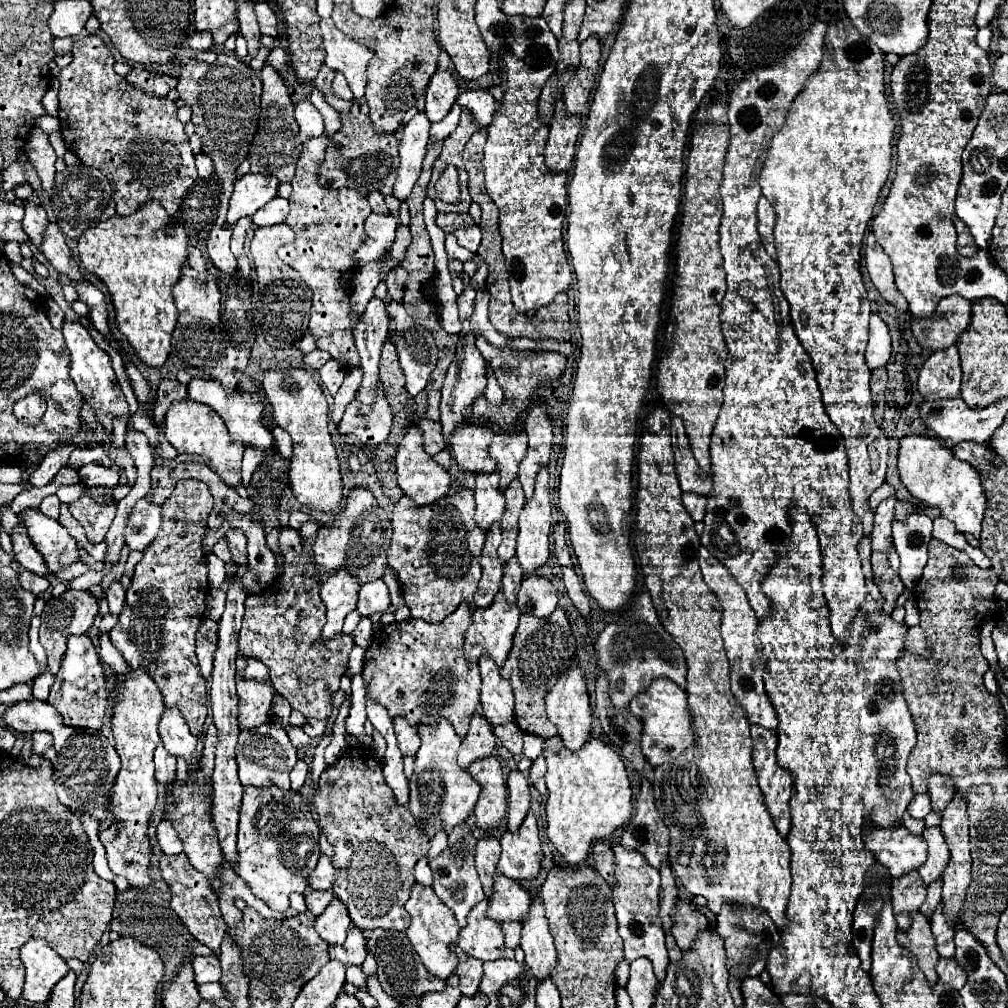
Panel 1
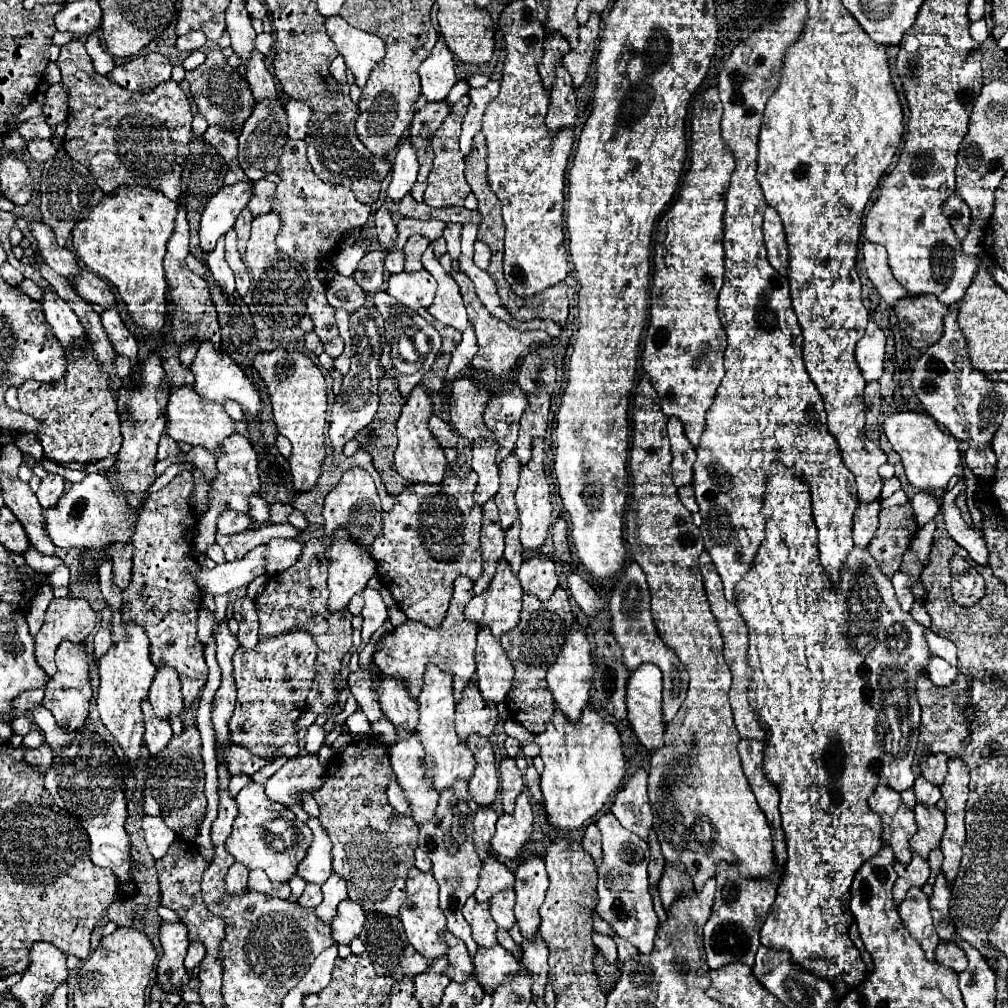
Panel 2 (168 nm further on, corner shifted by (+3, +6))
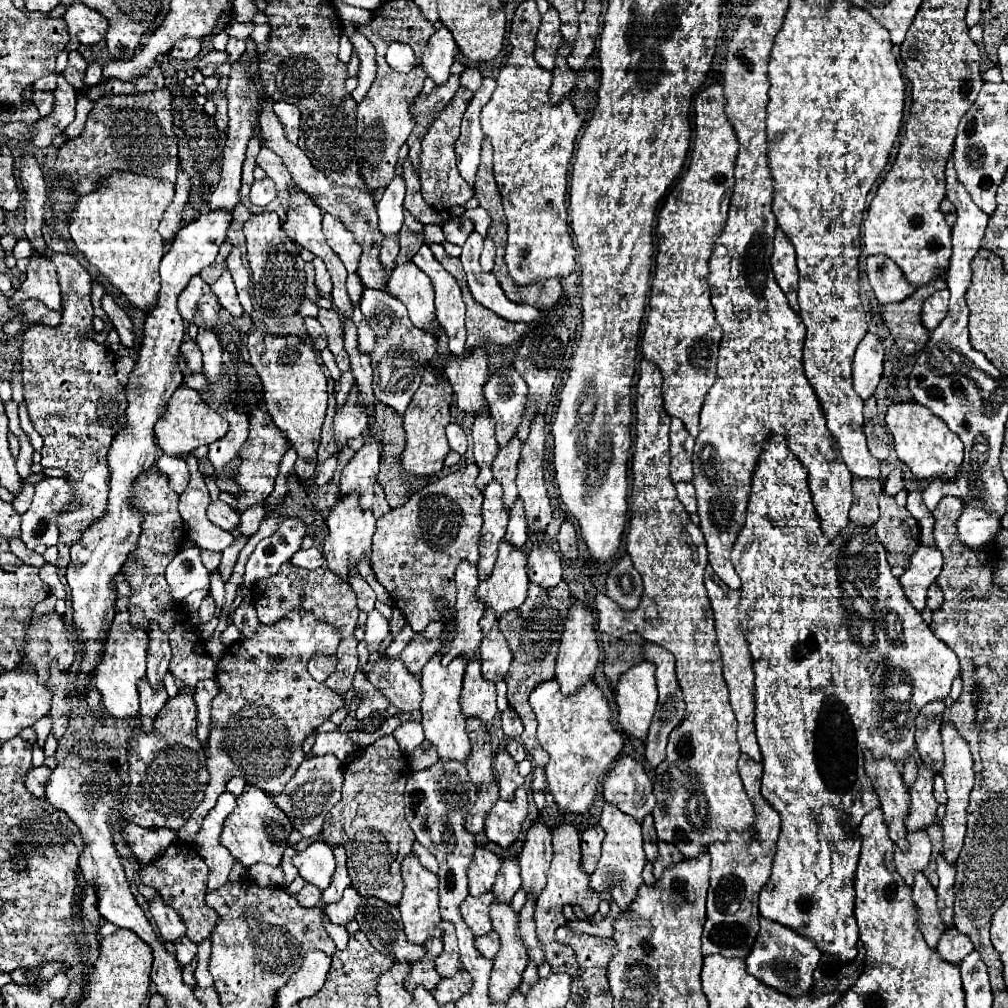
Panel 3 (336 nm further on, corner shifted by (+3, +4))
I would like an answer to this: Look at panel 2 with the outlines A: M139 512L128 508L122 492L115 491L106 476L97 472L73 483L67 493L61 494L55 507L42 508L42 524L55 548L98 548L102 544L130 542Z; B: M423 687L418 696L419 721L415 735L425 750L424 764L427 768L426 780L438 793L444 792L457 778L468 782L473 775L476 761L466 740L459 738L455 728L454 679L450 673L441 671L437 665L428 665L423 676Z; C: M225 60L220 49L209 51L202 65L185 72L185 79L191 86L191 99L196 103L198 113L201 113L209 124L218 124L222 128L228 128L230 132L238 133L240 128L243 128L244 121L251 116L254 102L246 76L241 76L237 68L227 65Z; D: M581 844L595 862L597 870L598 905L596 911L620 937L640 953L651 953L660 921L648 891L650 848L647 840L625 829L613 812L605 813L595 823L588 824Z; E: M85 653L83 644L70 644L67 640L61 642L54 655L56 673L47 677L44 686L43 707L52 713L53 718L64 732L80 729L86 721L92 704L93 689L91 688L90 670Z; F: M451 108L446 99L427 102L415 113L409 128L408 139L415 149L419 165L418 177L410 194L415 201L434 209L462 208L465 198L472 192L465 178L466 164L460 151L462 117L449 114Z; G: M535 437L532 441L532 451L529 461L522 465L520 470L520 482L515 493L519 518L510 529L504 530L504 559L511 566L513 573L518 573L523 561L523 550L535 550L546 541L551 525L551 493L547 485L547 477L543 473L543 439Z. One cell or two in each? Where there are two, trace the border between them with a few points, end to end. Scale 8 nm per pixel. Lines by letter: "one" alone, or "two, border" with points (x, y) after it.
A: one
B: one
C: one
D: two, border (596, 823), (601, 834), (601, 862), (596, 867)
E: one
F: two, border (450, 114), (434, 131), (430, 141), (433, 158), (422, 202)
G: two, border (519, 518), (519, 539), (524, 548)

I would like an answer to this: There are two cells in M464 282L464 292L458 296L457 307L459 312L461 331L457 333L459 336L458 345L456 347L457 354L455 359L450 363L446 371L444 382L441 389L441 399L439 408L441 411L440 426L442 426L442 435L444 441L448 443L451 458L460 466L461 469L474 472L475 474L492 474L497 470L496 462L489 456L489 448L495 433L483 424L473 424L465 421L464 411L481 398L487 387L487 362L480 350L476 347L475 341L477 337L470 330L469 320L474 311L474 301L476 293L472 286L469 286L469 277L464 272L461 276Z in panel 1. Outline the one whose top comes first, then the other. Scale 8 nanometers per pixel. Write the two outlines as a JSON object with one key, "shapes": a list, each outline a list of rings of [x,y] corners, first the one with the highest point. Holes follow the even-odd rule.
{"shapes":[[[[464,272],[462,273],[461,279],[464,282],[464,292],[458,296],[457,307],[462,327],[461,331],[457,333],[459,336],[458,345],[456,347],[457,354],[446,371],[439,404],[441,411],[439,421],[440,426],[442,426],[441,432],[444,441],[447,443],[450,442],[452,434],[455,434],[457,427],[466,422],[464,419],[464,411],[466,411],[466,408],[473,405],[476,399],[481,398],[487,387],[487,362],[475,345],[477,337],[472,334],[469,325],[470,317],[474,311],[474,301],[477,291],[475,291],[472,286],[469,286],[469,277]]],[[[462,423],[448,443],[451,458],[461,469],[475,474],[492,474],[496,462],[489,456],[495,433],[483,424]]]]}

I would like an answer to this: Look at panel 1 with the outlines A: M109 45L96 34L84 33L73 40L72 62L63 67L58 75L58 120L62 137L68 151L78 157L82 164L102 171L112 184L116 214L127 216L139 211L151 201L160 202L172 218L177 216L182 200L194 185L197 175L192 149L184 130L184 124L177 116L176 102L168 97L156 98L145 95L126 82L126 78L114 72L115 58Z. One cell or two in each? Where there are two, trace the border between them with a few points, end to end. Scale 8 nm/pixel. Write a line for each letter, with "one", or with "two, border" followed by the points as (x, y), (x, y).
A: one

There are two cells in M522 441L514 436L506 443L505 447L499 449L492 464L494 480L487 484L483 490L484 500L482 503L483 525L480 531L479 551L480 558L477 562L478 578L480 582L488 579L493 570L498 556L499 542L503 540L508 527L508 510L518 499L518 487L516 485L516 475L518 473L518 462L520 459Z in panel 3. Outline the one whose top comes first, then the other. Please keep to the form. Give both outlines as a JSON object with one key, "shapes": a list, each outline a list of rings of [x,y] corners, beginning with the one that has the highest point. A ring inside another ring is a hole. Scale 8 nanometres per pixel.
{"shapes":[[[[514,436],[505,447],[499,449],[492,464],[494,481],[499,482],[503,489],[502,504],[506,510],[511,509],[518,499],[516,475],[521,448],[522,441]]],[[[494,480],[489,482],[483,490],[483,495],[480,558],[476,565],[480,582],[491,575],[498,556],[499,542],[505,536],[509,518],[508,510],[502,504],[503,489],[499,482]]]]}

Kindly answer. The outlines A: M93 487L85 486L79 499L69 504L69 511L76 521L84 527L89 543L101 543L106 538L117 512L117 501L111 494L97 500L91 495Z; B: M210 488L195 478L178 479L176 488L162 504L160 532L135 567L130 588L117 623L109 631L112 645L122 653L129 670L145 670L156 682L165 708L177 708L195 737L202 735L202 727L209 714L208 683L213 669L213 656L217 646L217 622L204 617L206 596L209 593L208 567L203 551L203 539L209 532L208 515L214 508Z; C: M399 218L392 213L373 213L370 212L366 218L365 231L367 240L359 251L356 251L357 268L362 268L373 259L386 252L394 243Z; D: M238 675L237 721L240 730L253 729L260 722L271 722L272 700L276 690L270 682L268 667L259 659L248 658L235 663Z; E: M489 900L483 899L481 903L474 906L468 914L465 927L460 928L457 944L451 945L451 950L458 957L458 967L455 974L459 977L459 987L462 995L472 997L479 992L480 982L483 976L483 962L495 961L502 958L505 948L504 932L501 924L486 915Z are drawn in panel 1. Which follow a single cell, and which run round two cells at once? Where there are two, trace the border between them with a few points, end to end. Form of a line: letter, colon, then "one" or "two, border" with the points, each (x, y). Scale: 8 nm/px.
A: one
B: two, border (204, 617), (195, 633), (194, 651), (199, 674), (206, 680)
C: one
D: two, border (247, 664), (240, 674), (244, 679), (252, 677), (259, 682), (270, 684)
E: two, border (456, 945), (466, 954), (478, 958), (482, 962)

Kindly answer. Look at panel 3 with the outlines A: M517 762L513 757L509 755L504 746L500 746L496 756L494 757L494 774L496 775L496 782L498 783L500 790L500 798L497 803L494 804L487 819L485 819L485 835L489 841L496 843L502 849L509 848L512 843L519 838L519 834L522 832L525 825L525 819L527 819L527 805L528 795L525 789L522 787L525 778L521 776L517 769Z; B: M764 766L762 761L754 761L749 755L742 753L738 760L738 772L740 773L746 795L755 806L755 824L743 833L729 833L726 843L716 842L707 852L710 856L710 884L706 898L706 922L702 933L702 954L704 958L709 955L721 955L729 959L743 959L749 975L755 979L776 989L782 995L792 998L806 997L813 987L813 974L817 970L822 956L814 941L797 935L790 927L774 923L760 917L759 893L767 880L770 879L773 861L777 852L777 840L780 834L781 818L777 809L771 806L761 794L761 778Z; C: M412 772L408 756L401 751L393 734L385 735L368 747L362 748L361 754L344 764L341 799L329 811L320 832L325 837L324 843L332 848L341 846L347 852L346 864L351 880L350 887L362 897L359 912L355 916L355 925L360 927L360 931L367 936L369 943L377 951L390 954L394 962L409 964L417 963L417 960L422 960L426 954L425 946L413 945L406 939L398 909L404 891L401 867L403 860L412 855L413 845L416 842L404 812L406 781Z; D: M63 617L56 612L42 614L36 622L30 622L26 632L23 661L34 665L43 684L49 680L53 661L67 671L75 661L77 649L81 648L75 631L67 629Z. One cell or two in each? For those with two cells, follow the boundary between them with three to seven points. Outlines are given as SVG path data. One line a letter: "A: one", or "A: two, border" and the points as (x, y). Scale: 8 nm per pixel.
A: two, border (521, 787), (519, 786), (514, 791), (512, 799), (505, 800), (499, 798)
B: two, border (760, 917), (757, 936), (747, 956), (743, 959)
C: two, border (362, 898), (375, 896), (397, 906)
D: one

